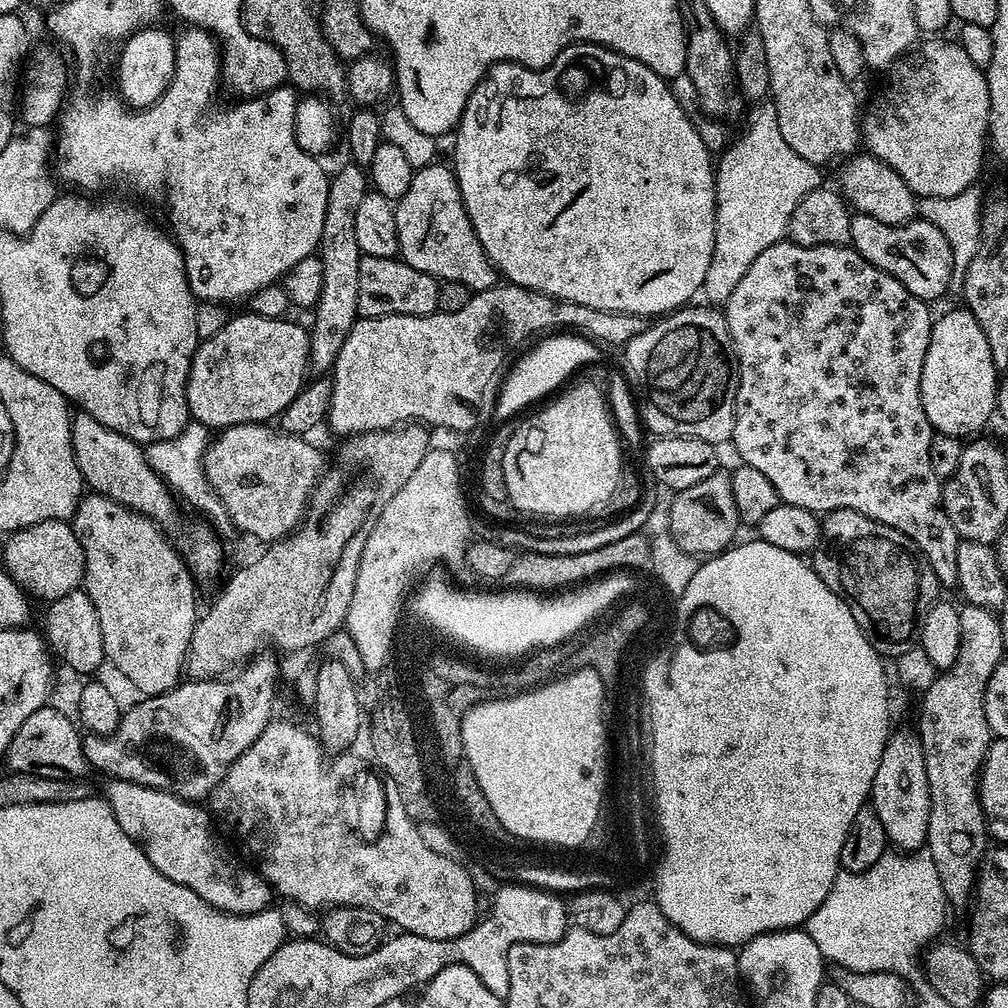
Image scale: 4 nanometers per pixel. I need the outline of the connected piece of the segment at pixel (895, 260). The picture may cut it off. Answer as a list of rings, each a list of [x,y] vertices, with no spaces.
[[[856,214],[850,222],[850,238],[851,247],[862,254],[866,262],[902,282],[902,286],[906,286],[906,290],[919,300],[933,302],[954,283],[954,254],[950,250],[950,242],[946,242],[938,226],[923,218],[909,220],[907,224],[887,224],[878,222],[878,218]]]

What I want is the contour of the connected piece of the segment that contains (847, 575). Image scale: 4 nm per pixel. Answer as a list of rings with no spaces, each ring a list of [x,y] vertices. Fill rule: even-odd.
[[[845,508],[823,517],[822,543],[810,563],[818,578],[850,606],[854,622],[884,658],[900,658],[912,649],[925,614],[942,592],[930,562],[906,534]]]

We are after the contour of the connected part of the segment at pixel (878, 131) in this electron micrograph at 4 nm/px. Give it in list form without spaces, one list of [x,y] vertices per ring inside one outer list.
[[[944,38],[925,39],[919,47],[909,52],[907,56],[897,60],[887,73],[887,76],[889,75],[888,85],[885,86],[884,93],[873,102],[872,109],[869,112],[865,111],[862,116],[863,147],[871,155],[877,156],[882,162],[886,162],[886,166],[890,166],[890,170],[897,172],[902,178],[902,182],[906,182],[906,186],[910,186],[910,190],[918,198],[932,196],[936,200],[938,198],[950,198],[954,194],[962,194],[962,190],[973,187],[977,183],[976,179],[980,176],[980,167],[984,164],[984,148],[986,152],[986,145],[990,140],[988,135],[990,90],[988,89],[987,75],[978,66],[974,66],[974,62],[970,62],[970,57],[966,55],[966,50],[962,50],[959,42],[952,41],[951,44],[948,40],[940,39]]]

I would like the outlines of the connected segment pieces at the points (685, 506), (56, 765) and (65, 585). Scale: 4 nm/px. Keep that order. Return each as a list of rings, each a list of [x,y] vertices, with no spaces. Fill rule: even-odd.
[[[724,470],[710,474],[698,486],[679,489],[668,508],[667,531],[684,550],[695,558],[711,558],[733,547],[736,531],[742,528],[738,510],[734,506],[734,490],[731,475]]]
[[[45,706],[34,710],[34,714],[30,714],[26,722],[22,722],[18,734],[8,747],[8,768],[13,772],[37,772],[46,778],[81,779],[85,775],[84,771],[89,771],[90,768],[84,756],[81,729],[74,723],[71,715],[63,716],[58,709],[52,707]]]
[[[47,520],[31,524],[20,532],[13,532],[7,537],[8,545],[4,548],[3,571],[8,572],[16,579],[17,584],[24,589],[25,593],[37,596],[43,602],[51,602],[62,598],[62,594],[70,594],[77,591],[84,583],[84,551],[80,545],[77,529],[71,523],[63,520]]]

